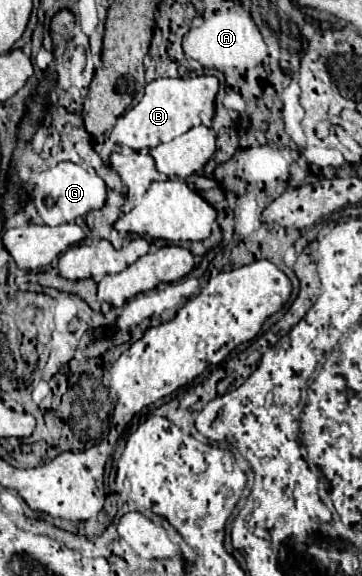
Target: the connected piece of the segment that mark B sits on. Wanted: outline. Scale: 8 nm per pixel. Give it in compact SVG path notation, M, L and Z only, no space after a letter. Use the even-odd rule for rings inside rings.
M211 75L155 79L145 85L143 99L117 119L113 127L113 137L119 145L127 145L131 149L153 149L159 143L167 143L183 135L189 127L201 125L201 115L213 117L217 89L219 81Z

